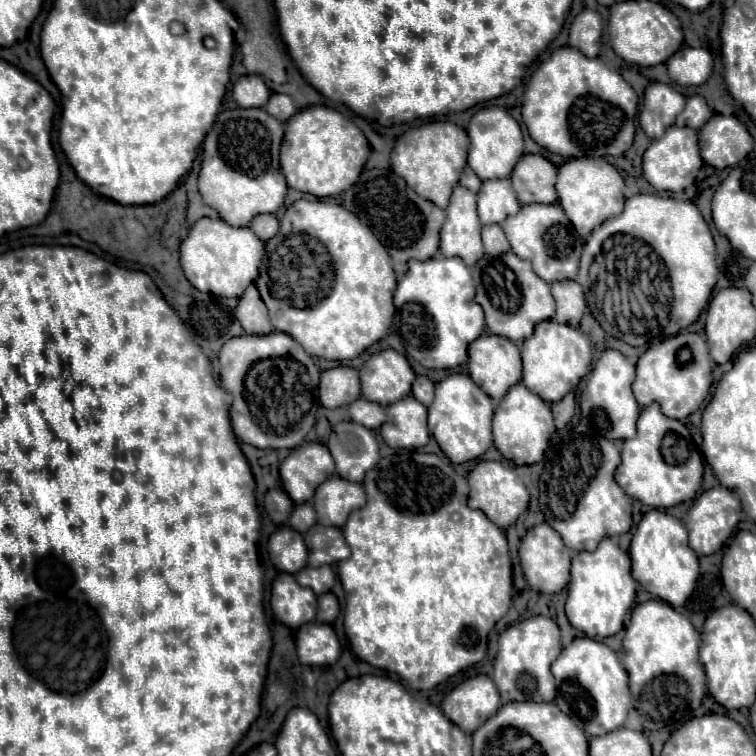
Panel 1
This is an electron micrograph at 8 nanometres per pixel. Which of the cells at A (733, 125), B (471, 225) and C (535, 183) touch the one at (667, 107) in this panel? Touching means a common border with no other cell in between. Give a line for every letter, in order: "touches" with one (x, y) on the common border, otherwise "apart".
A: apart
B: apart
C: apart

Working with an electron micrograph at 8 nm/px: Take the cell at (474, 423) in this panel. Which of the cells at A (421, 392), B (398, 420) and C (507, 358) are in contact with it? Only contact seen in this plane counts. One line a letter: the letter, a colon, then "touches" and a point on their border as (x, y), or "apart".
A: touches (433, 396)
B: touches (427, 422)
C: touches (482, 388)

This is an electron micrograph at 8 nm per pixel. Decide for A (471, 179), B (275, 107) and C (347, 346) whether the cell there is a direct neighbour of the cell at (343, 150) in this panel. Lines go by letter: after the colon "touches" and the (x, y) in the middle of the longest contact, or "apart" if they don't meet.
A: apart
B: touches (292, 115)
C: touches (323, 198)

